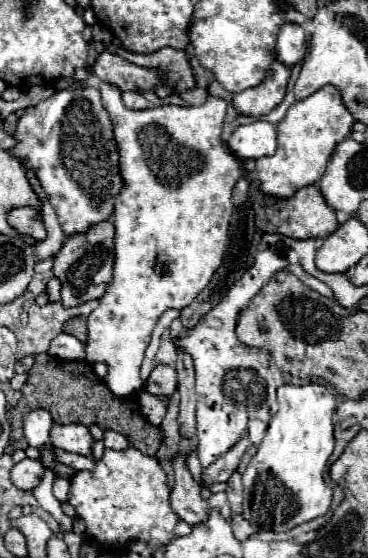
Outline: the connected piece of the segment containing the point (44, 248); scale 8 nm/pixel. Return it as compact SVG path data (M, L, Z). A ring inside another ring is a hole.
M26 168L26 176L28 176L28 182L30 182L32 190L36 192L36 196L40 200L40 212L44 216L44 224L46 224L46 232L48 232L46 240L36 244L36 258L42 260L42 258L50 258L50 256L54 256L54 252L58 252L58 248L62 246L62 240L64 240L64 232L60 228L60 222L58 222L58 216L54 212L54 206L50 204L46 192L42 190L42 184L36 178L34 170Z

